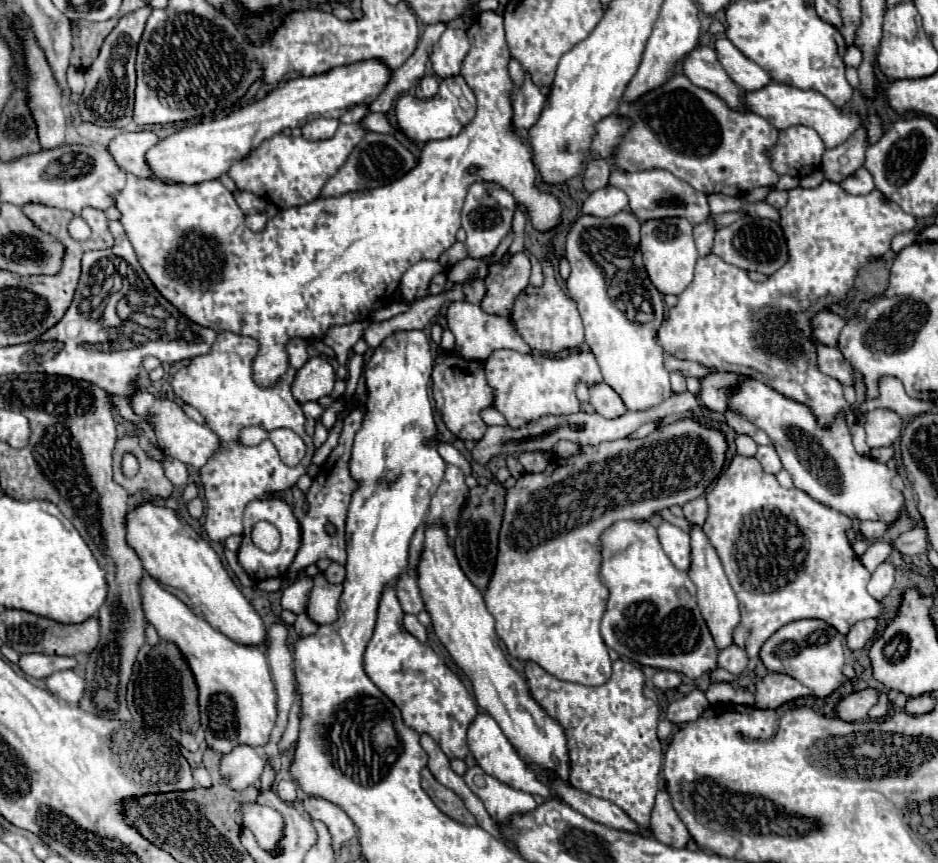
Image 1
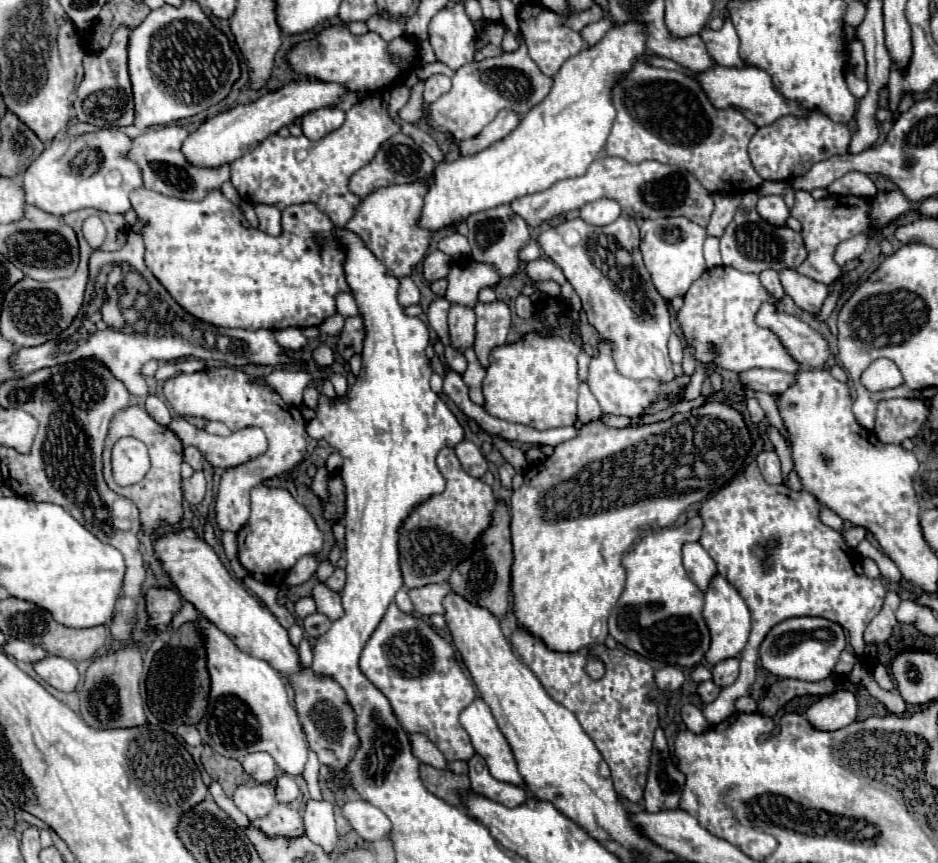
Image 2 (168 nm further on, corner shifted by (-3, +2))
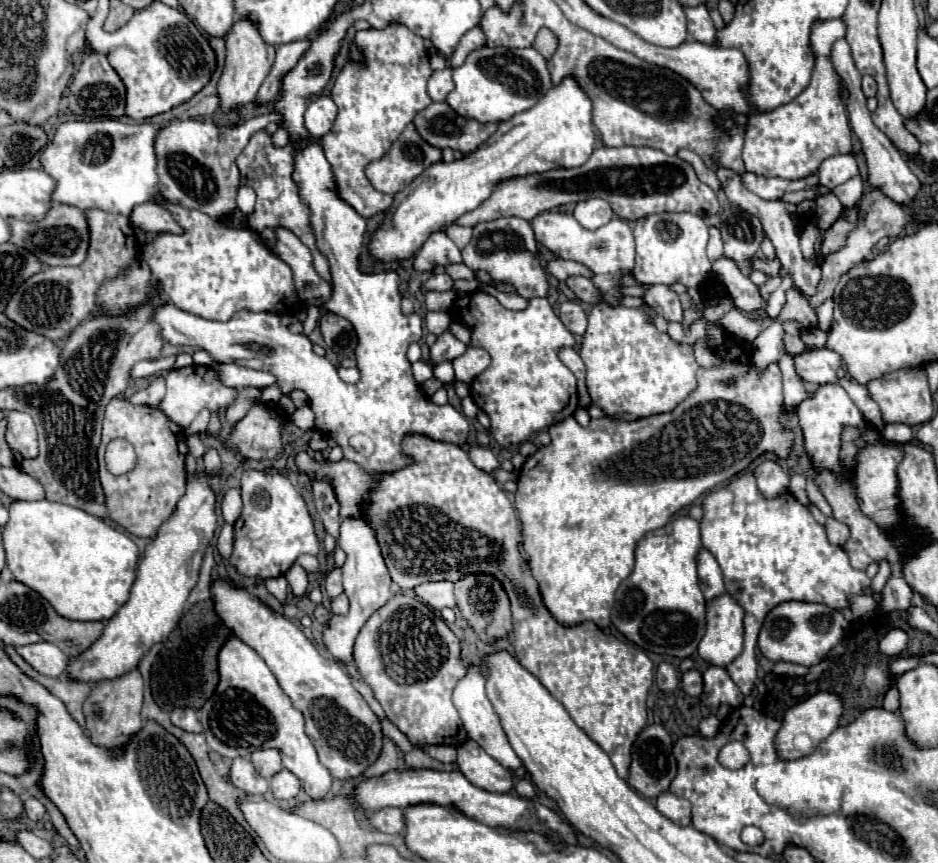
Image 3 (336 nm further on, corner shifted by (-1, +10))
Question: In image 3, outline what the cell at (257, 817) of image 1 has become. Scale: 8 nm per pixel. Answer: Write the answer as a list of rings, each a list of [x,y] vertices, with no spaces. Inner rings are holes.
[[[234,758],[230,768],[230,782],[250,796],[262,796],[268,790],[268,780],[262,778],[254,768],[252,762],[246,758]]]

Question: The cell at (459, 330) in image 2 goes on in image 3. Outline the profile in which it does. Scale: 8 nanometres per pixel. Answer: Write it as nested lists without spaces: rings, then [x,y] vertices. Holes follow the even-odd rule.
[[[448,330],[438,336],[434,346],[430,346],[430,366],[436,366],[444,360],[454,360],[466,352],[466,344],[456,340]]]

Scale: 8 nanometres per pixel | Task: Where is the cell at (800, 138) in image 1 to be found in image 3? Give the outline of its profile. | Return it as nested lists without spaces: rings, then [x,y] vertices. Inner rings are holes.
[[[816,20],[812,24],[810,48],[816,56],[812,80],[808,88],[792,102],[766,114],[754,112],[748,116],[742,150],[746,172],[766,178],[800,180],[812,176],[826,158],[848,154],[852,150],[852,130],[842,98],[842,84],[830,60],[832,44],[844,34],[842,20]]]

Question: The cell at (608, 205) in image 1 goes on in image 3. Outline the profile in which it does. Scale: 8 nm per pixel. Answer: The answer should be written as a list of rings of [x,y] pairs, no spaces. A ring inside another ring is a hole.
[[[600,198],[578,202],[574,208],[574,218],[588,230],[596,230],[604,224],[608,224],[614,218],[612,208],[608,208],[608,202]]]

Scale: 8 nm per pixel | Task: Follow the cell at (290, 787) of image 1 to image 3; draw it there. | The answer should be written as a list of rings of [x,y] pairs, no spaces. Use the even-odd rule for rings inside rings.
[[[284,768],[270,778],[270,790],[276,800],[292,800],[300,790],[300,780]]]

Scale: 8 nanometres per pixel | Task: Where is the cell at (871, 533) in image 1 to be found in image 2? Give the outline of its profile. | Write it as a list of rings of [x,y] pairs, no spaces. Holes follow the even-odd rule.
[[[852,528],[852,530],[844,530],[842,536],[850,548],[856,548],[856,544],[866,538],[866,534],[868,534],[866,528]]]

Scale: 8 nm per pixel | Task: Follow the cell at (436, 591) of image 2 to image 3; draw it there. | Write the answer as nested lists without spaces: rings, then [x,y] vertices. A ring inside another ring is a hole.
[[[426,582],[426,584],[420,584],[414,588],[414,594],[424,602],[428,604],[430,608],[454,608],[456,606],[456,600],[454,600],[454,584],[452,582]]]

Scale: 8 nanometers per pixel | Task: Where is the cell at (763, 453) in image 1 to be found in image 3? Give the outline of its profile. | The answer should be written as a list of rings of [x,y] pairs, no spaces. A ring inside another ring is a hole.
[[[764,460],[754,470],[754,476],[756,476],[756,484],[758,484],[760,494],[766,498],[778,498],[790,490],[790,476],[780,468],[778,462]]]

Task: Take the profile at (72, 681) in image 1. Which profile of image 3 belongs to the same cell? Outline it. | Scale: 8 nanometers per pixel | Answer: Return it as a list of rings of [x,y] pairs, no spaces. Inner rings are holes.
[[[36,642],[36,644],[26,644],[16,648],[16,652],[20,652],[20,656],[40,674],[44,676],[64,676],[66,672],[66,662],[68,656],[52,642]]]

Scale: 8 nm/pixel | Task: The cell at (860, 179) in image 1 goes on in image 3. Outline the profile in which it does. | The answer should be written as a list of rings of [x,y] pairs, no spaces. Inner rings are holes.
[[[838,154],[826,158],[818,168],[818,180],[822,186],[834,190],[838,184],[844,184],[858,174],[858,164],[852,154]]]

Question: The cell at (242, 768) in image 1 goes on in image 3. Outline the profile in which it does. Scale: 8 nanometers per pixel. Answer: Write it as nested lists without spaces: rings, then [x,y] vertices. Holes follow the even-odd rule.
[[[256,750],[252,754],[252,764],[254,764],[256,772],[264,778],[272,778],[276,772],[280,772],[284,768],[280,752],[276,752],[276,750]]]

